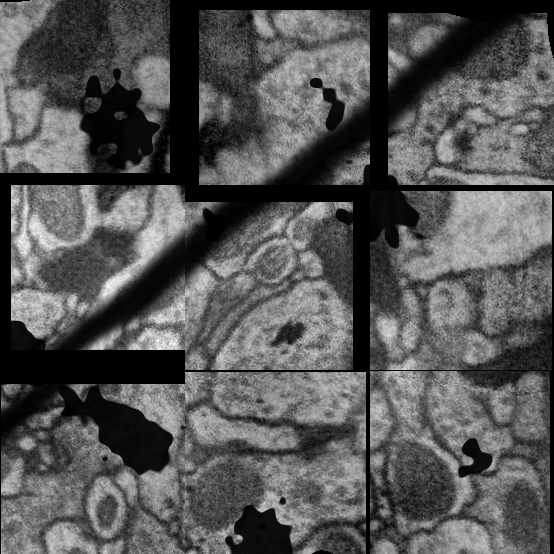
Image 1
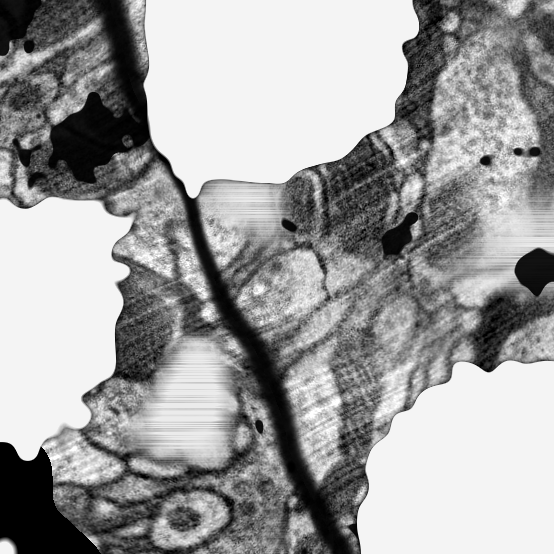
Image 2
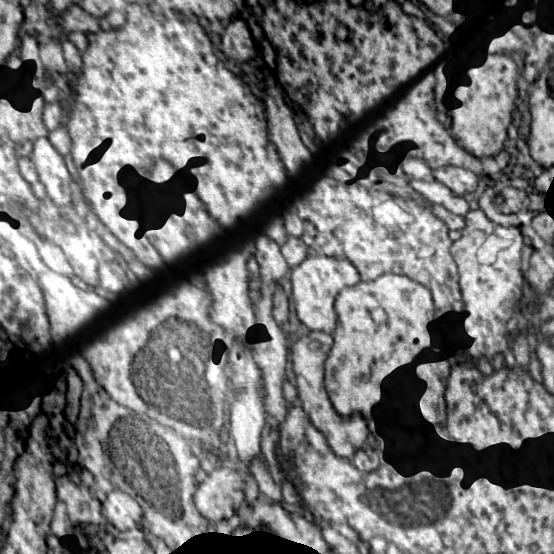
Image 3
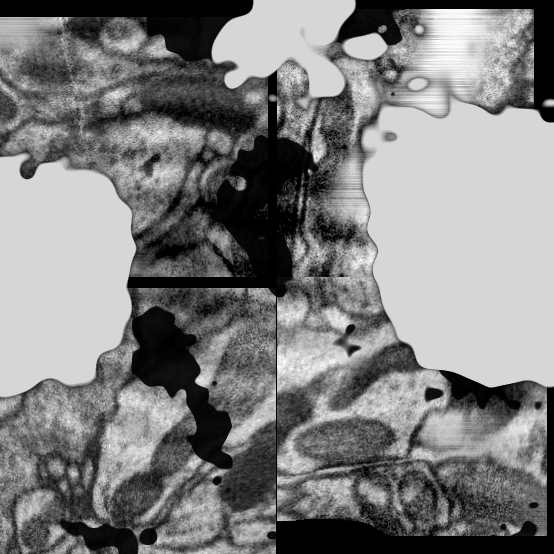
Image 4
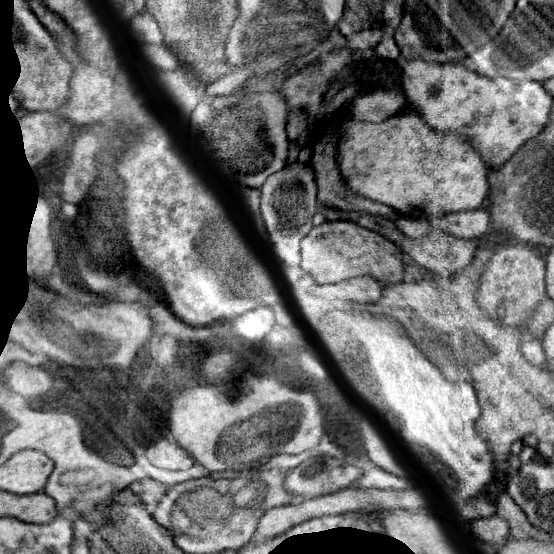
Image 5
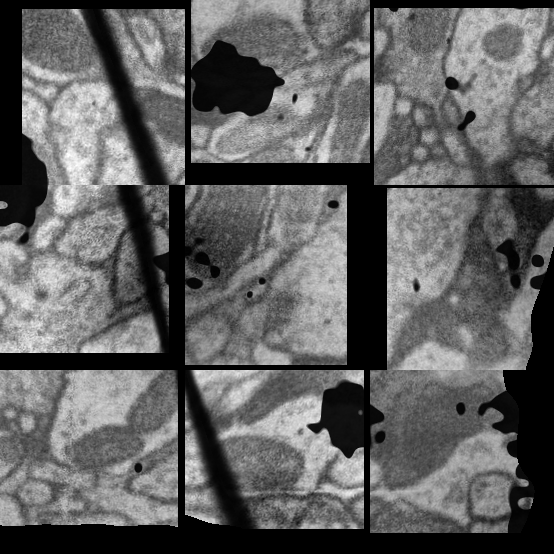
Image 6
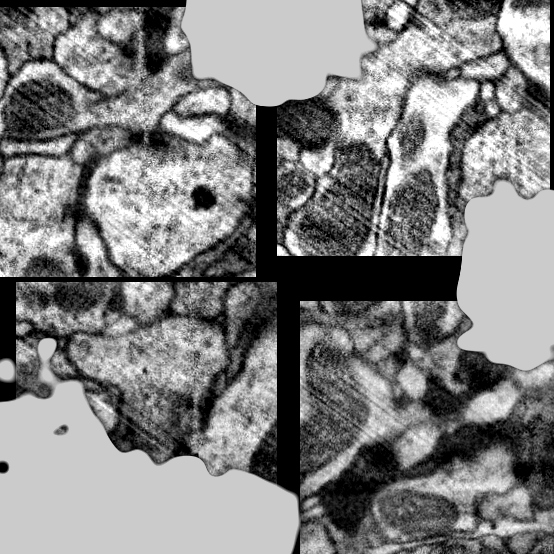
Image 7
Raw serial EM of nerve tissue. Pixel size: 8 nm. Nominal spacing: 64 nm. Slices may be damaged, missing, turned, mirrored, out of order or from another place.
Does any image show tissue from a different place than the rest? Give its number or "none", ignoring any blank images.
3

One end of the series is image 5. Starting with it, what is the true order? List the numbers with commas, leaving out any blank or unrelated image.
5, 2, 6, 4, 1, 7

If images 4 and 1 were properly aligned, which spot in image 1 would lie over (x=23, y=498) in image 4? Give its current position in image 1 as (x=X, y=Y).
(x=15, y=487)

